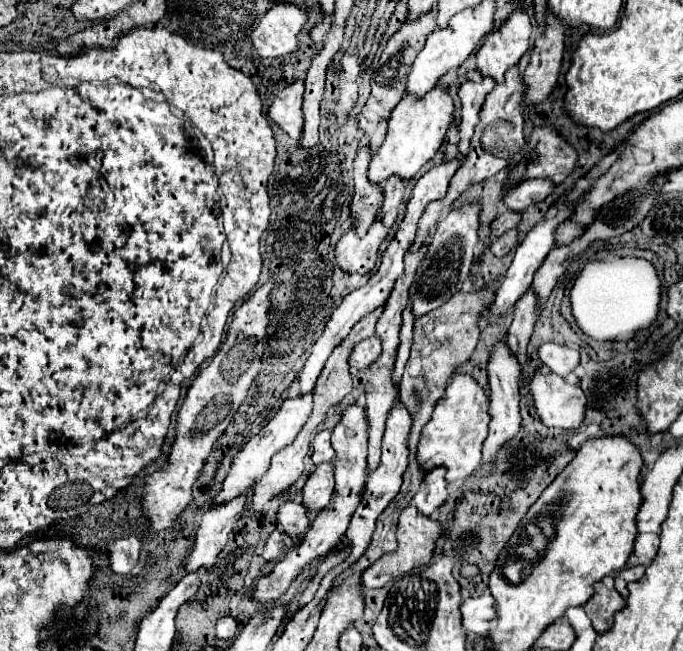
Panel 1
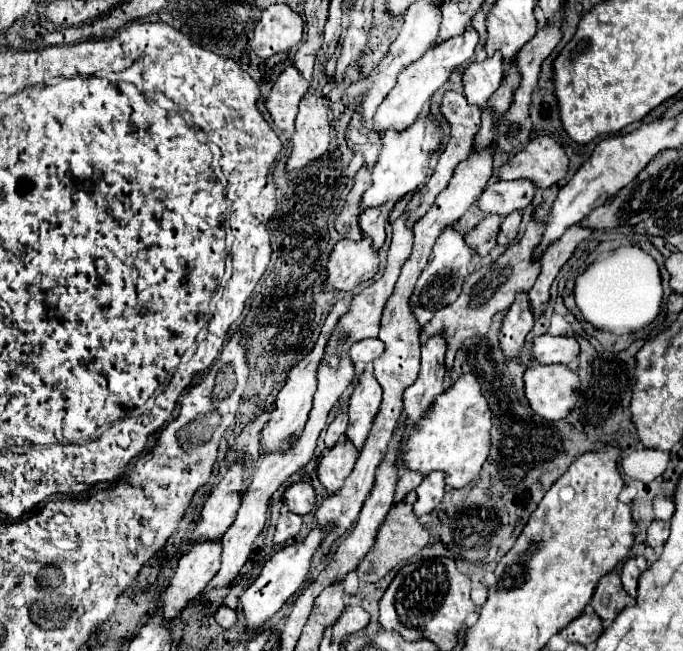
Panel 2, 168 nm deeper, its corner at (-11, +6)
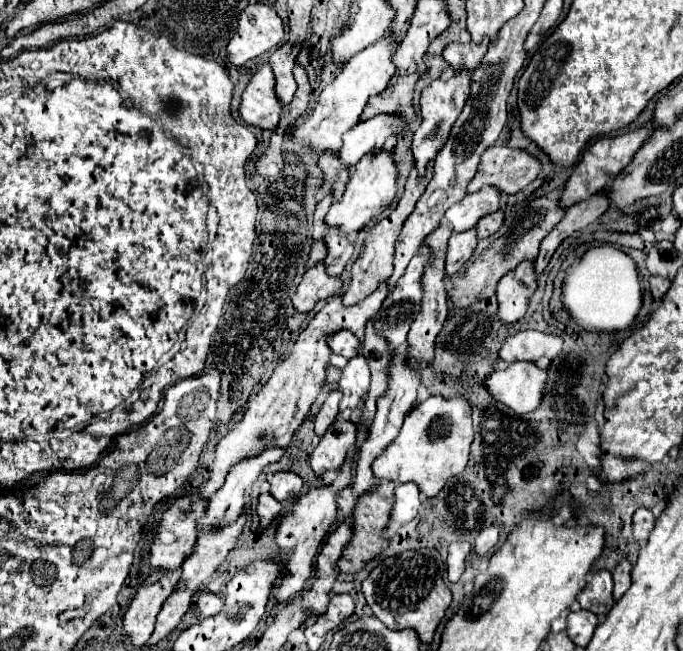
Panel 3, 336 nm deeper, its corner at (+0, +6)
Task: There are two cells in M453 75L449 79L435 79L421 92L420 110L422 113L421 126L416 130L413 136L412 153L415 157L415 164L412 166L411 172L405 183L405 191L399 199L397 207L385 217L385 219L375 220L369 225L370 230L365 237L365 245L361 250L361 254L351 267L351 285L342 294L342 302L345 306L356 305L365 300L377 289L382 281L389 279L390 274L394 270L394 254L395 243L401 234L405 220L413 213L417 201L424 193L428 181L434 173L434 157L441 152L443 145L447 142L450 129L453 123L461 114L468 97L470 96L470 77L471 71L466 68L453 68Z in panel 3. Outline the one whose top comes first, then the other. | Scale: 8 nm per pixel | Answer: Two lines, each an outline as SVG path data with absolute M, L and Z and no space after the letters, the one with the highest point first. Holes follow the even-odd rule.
M453 68L452 71L453 75L449 79L435 79L427 87L424 87L420 94L422 122L413 136L412 153L421 177L426 173L428 161L434 160L437 153L441 152L449 137L450 129L453 128L454 121L461 114L461 110L470 96L471 71L467 71L466 68Z
M429 160L426 166L426 173L424 176L420 176L418 173L417 166L414 164L412 166L411 172L407 177L405 183L405 191L403 191L403 196L399 199L397 207L385 217L385 219L375 220L371 225L369 225L370 230L365 237L365 245L361 250L361 254L351 267L351 285L342 294L342 302L345 306L356 305L365 300L377 289L382 281L389 279L390 274L394 270L394 254L395 254L395 243L399 235L401 234L402 227L405 224L405 220L408 219L409 215L413 213L416 207L417 201L421 198L421 194L424 193L428 181L432 178L432 173L434 173L434 160Z

